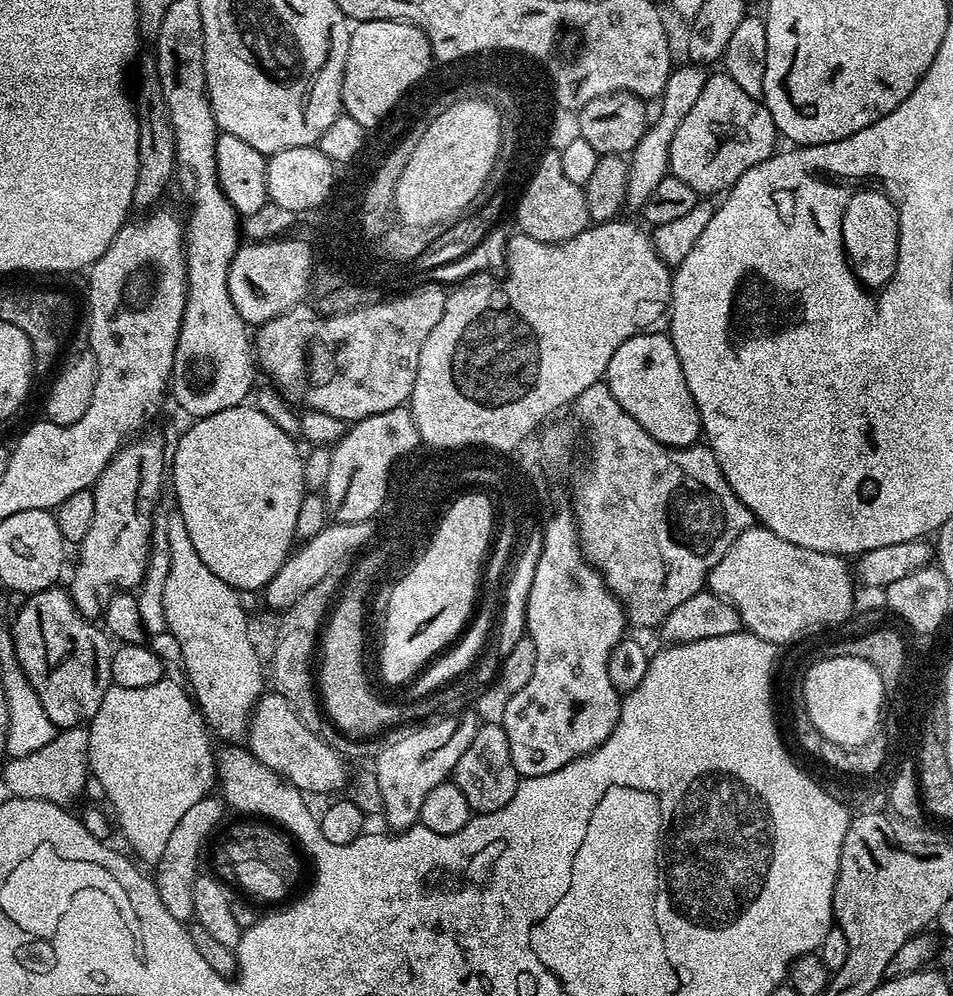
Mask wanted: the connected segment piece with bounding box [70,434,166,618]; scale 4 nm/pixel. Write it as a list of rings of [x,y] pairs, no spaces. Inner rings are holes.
[[[159,435],[144,436],[133,439],[131,442],[125,443],[123,448],[119,448],[114,454],[112,461],[106,466],[106,470],[102,470],[102,474],[97,478],[94,487],[91,489],[94,498],[94,518],[90,521],[90,530],[86,530],[86,538],[82,538],[78,545],[80,557],[76,560],[76,569],[72,572],[72,588],[70,587],[70,595],[74,606],[82,613],[83,616],[96,618],[102,612],[102,596],[100,600],[100,588],[108,588],[107,590],[136,590],[144,580],[144,573],[149,566],[149,553],[153,547],[152,543],[152,511],[156,508],[156,499],[160,496],[160,487],[166,484],[166,461],[163,458],[164,441]]]

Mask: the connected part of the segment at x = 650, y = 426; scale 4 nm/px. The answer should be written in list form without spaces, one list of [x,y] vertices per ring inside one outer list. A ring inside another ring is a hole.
[[[649,330],[638,336],[632,336],[618,350],[614,350],[614,358],[610,358],[610,366],[606,373],[606,383],[614,398],[618,398],[618,406],[650,434],[658,442],[671,448],[690,448],[701,439],[702,429],[700,415],[696,409],[694,398],[690,394],[690,386],[686,386],[686,378],[682,374],[682,362],[678,362],[678,354],[672,345],[672,337],[660,330]]]

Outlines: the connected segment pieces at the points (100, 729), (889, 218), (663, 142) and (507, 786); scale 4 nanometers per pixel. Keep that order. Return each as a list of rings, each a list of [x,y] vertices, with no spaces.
[[[165,678],[154,682],[154,686],[108,688],[102,698],[102,706],[98,706],[98,714],[94,714],[87,729],[87,765],[91,775],[108,795],[108,800],[116,811],[115,823],[120,823],[121,834],[136,851],[135,859],[154,866],[162,857],[166,842],[169,841],[174,826],[181,821],[182,814],[200,799],[207,797],[213,791],[212,784],[214,788],[217,783],[214,748],[212,752],[208,745],[210,729],[204,722],[204,716],[184,684]]]
[[[882,190],[875,191],[853,191],[847,197],[844,206],[844,216],[840,220],[843,255],[848,263],[852,265],[852,273],[860,281],[861,285],[868,290],[879,290],[892,281],[892,275],[896,272],[896,259],[900,249],[900,215],[896,209],[896,203]]]
[[[684,62],[684,65],[673,67],[672,73],[666,78],[666,86],[659,102],[662,112],[658,119],[647,125],[641,140],[630,153],[628,160],[628,190],[626,193],[626,204],[630,209],[643,209],[646,198],[654,194],[654,186],[662,182],[664,176],[669,175],[668,159],[670,158],[670,142],[674,142],[674,130],[682,126],[682,118],[690,114],[690,106],[698,102],[698,94],[702,94],[702,86],[706,86],[709,73],[699,64]]]
[[[481,723],[477,727],[474,740],[470,742],[470,746],[466,746],[462,758],[458,758],[458,764],[454,766],[450,780],[458,786],[458,790],[462,790],[466,802],[476,814],[502,810],[502,806],[506,806],[506,802],[514,798],[518,777],[514,762],[508,753],[503,723]]]

